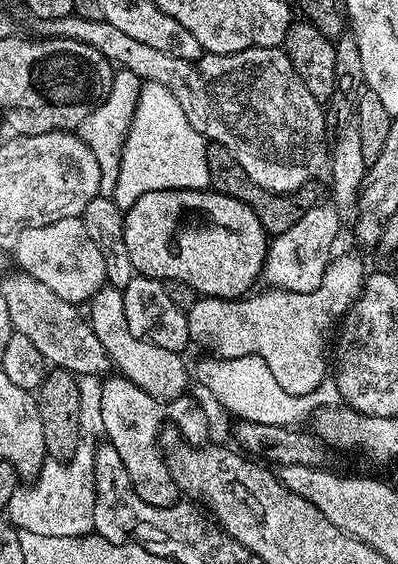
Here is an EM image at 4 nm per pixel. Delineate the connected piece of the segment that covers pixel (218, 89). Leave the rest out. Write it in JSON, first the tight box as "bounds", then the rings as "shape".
{"bounds":[38,18,329,194],"shape":[[[58,18],[57,20],[38,19],[38,33],[48,38],[72,38],[73,40],[81,40],[85,44],[95,46],[97,52],[101,52],[116,67],[133,72],[140,80],[146,82],[156,82],[165,88],[169,88],[169,92],[173,92],[173,96],[177,96],[177,104],[181,104],[185,116],[189,116],[189,124],[193,124],[193,128],[198,134],[202,134],[204,138],[221,144],[233,156],[233,160],[237,160],[237,164],[241,164],[241,168],[249,180],[253,180],[253,184],[257,184],[262,190],[268,190],[270,194],[288,194],[297,188],[306,186],[316,181],[315,177],[319,173],[324,173],[325,167],[329,162],[329,134],[327,138],[327,118],[323,115],[325,109],[324,103],[319,102],[313,92],[309,92],[309,88],[305,88],[305,80],[301,80],[301,76],[297,76],[297,72],[293,68],[293,64],[289,60],[289,56],[283,49],[277,46],[254,46],[248,50],[241,52],[233,52],[232,54],[209,54],[204,53],[202,56],[192,60],[190,58],[178,58],[172,51],[162,50],[161,48],[153,48],[150,44],[141,44],[141,40],[137,40],[127,33],[121,32],[121,28],[117,28],[106,18],[101,20],[85,20],[84,18]]]}

